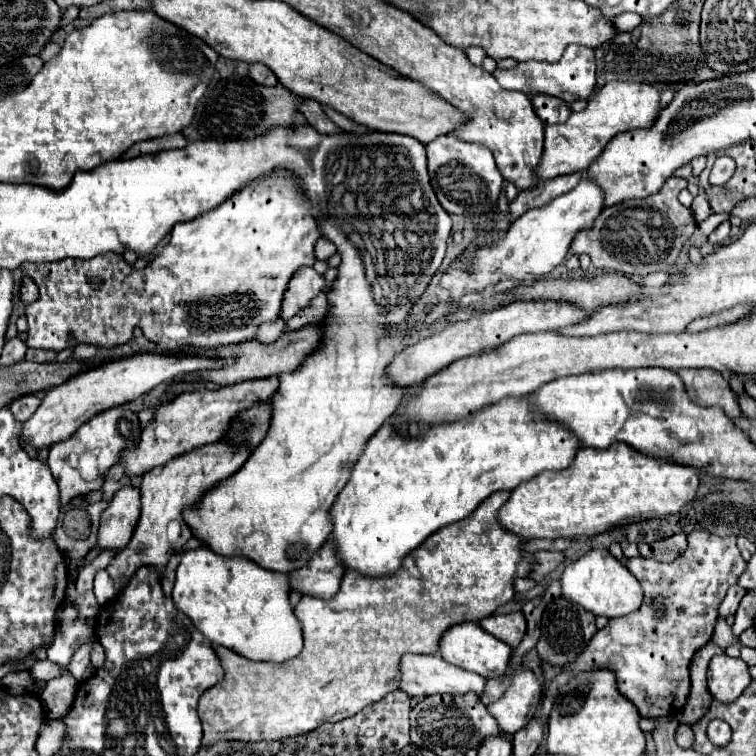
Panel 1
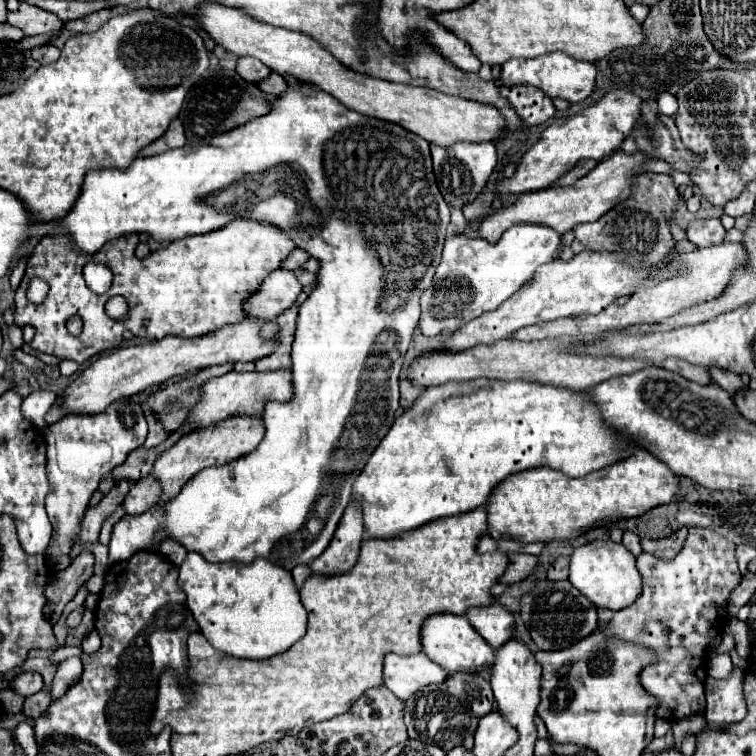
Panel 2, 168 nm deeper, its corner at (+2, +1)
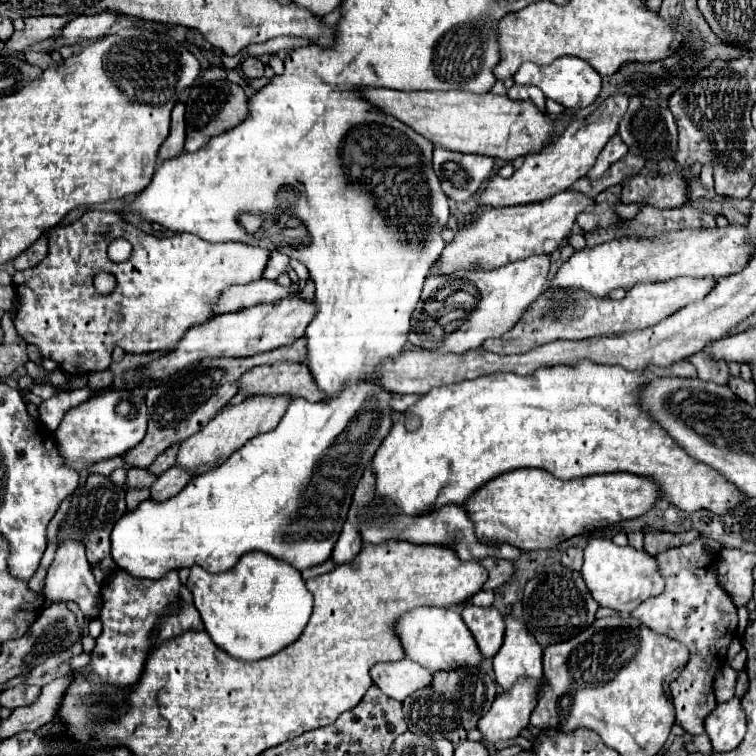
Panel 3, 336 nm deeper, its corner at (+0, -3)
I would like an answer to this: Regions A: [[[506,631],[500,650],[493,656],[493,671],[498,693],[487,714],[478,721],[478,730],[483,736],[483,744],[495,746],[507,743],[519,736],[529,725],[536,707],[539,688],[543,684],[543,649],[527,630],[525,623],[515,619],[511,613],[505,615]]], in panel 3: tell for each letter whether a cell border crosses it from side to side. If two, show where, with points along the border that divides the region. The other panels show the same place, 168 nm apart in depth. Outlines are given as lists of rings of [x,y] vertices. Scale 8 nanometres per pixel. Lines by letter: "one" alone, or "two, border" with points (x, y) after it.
A: two, border (542, 681), (521, 677), (509, 690), (500, 691)

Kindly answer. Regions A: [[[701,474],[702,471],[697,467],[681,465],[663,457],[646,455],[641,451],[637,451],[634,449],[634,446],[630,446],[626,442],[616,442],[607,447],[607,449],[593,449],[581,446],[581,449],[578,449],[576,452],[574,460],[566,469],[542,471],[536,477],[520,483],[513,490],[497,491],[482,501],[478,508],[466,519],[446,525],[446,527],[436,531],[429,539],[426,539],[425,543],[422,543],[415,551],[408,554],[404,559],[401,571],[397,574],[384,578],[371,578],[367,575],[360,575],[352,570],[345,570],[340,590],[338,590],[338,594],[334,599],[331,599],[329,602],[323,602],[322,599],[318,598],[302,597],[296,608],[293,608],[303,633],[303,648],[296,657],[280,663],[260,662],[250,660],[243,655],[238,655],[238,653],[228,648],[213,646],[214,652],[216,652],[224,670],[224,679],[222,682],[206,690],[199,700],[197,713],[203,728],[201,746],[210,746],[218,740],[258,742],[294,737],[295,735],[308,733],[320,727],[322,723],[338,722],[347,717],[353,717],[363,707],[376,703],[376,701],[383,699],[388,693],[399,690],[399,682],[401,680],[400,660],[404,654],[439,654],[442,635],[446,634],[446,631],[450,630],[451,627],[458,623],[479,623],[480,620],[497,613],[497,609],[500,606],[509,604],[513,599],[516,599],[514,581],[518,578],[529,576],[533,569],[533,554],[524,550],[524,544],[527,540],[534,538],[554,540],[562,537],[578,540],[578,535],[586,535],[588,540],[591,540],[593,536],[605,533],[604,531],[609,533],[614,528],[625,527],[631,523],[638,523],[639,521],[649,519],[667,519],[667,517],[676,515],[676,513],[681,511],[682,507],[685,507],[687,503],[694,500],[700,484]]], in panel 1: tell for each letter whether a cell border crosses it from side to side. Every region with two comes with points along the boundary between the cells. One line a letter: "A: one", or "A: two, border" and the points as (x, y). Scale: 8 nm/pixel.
A: two, border (511, 490), (509, 496), (497, 512), (497, 519), (505, 528), (526, 540)

